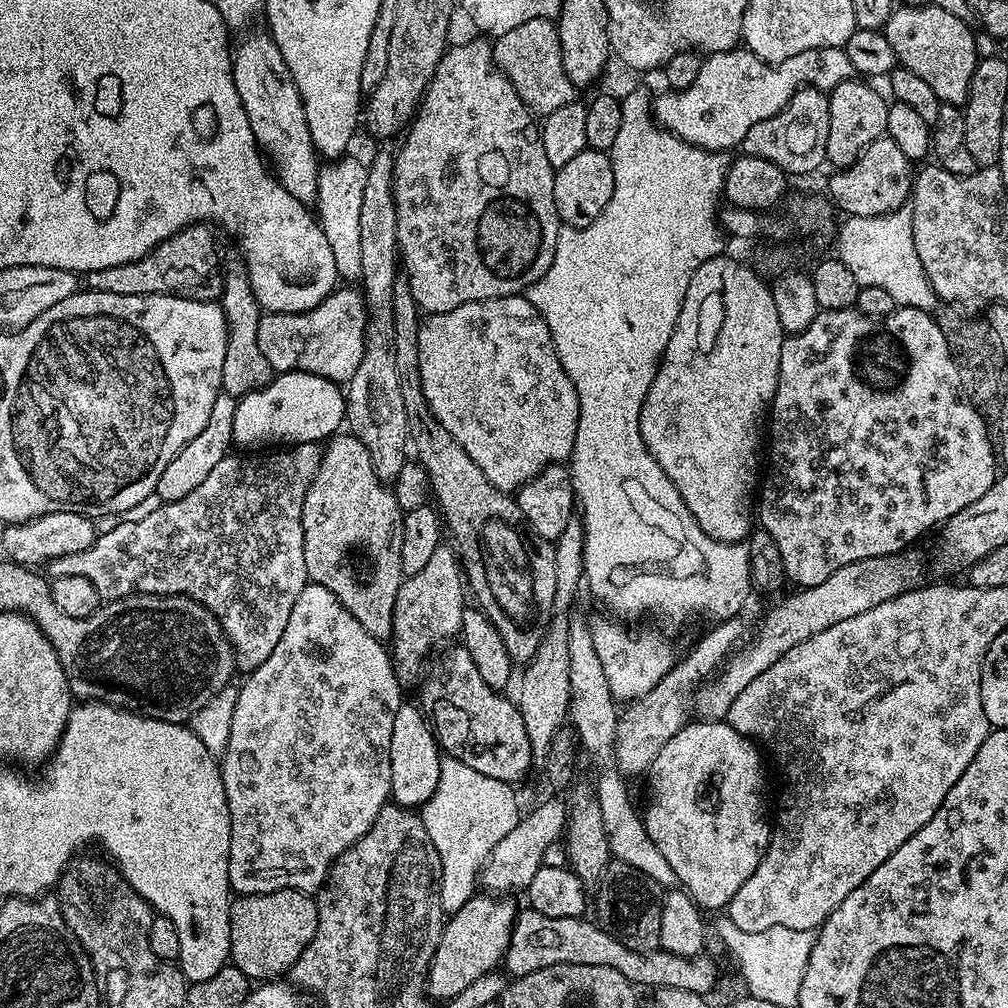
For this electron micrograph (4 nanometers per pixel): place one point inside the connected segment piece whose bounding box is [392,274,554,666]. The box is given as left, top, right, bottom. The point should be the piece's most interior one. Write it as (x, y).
(510, 569)

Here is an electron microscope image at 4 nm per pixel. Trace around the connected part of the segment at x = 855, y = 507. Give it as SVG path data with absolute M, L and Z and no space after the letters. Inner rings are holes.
M855 307L843 308L842 310L830 310L829 312L822 310L814 318L814 322L810 322L810 326L806 326L806 330L791 333L791 335L785 339L784 345L782 346L782 358L780 359L778 386L776 387L776 393L772 399L770 409L770 443L766 448L766 471L763 473L762 483L758 488L758 524L759 527L765 528L768 531L770 538L774 538L774 543L778 546L778 550L782 554L784 575L791 583L793 580L796 586L800 588L818 586L818 582L826 582L826 578L830 578L830 574L834 574L834 570L842 570L842 566L850 566L854 562L862 562L866 558L894 556L903 553L909 546L915 545L912 543L914 543L919 536L926 535L932 527L935 529L937 526L943 525L944 521L950 519L954 514L958 514L958 510L966 510L966 506L970 506L970 502L978 502L978 498L982 498L982 494L986 494L986 490L990 490L990 486L994 486L997 475L998 467L994 454L991 452L990 439L987 437L986 426L983 425L983 420L979 416L978 410L974 408L968 400L968 397L965 396L962 379L959 377L958 366L955 365L955 360L951 356L950 346L947 345L942 330L936 325L936 317L933 313L914 310L913 308L897 307L896 311L890 313L890 315L884 316L880 320L875 320L866 314L856 311Z

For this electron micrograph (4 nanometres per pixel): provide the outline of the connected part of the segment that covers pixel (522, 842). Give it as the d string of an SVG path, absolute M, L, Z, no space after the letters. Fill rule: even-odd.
M544 800L529 816L521 815L510 834L496 846L485 861L479 873L479 883L485 884L492 894L508 894L511 888L527 889L528 883L541 866L542 854L550 842L560 840L565 835L568 823L568 808L560 800Z

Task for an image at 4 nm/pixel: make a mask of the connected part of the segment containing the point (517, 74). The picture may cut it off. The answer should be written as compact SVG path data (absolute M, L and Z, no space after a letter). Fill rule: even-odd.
M530 18L522 26L514 26L514 30L495 37L492 57L500 73L518 90L518 98L537 117L546 117L562 106L577 103L578 88L566 78L566 70L562 70L560 39L551 19Z

